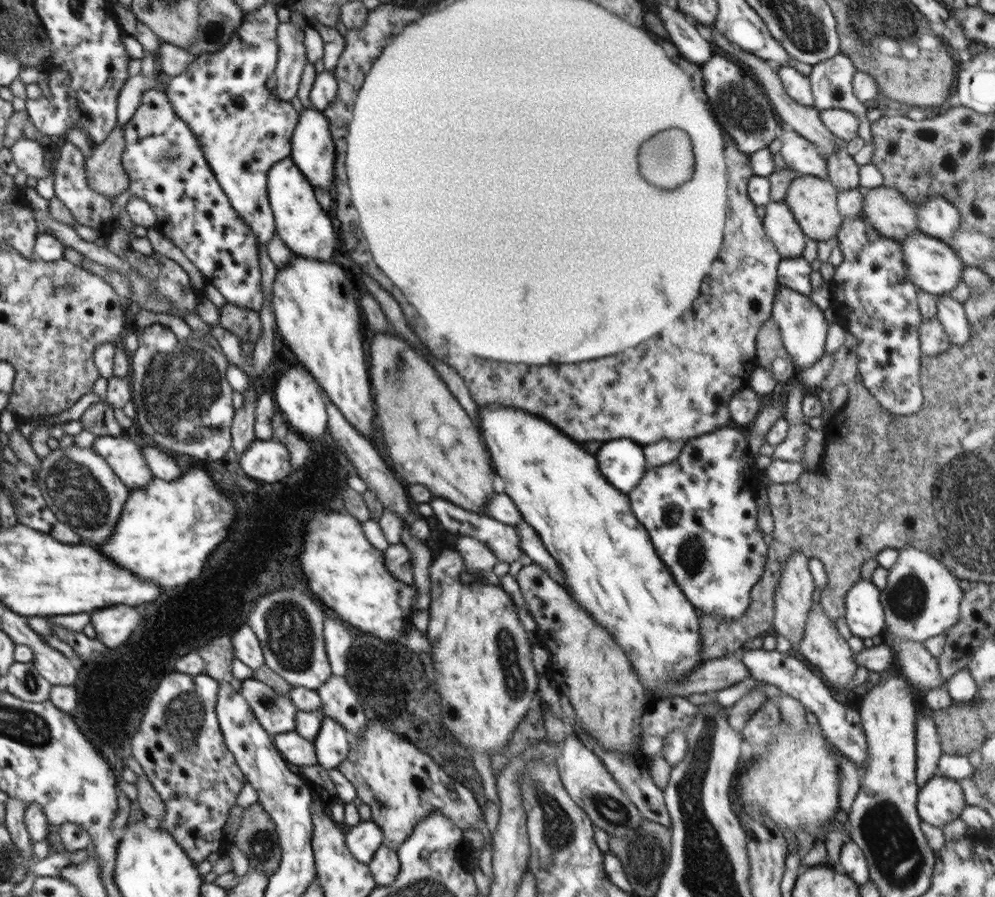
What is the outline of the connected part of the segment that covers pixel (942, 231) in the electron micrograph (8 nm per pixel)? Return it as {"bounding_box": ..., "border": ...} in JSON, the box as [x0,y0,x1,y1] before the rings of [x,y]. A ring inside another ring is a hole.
{"bounding_box":[916,195,961,242],"border":[[[934,195],[916,207],[917,228],[928,236],[948,242],[961,226],[957,207],[940,195]]]}

